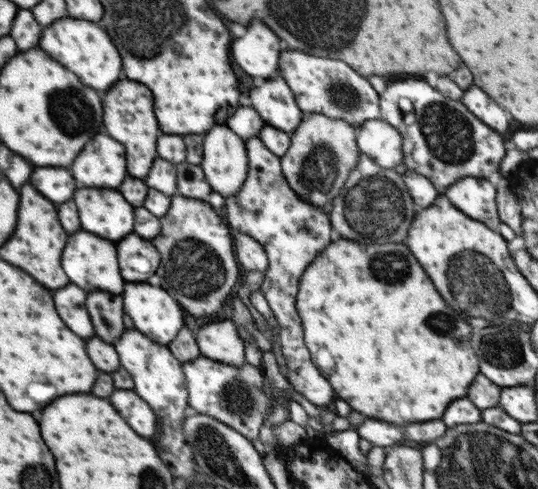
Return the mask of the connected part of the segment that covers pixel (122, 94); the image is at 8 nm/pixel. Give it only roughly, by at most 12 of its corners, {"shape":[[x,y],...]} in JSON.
{"shape":[[132,80],[104,96],[104,124],[128,146],[128,174],[156,154],[152,92]]}

